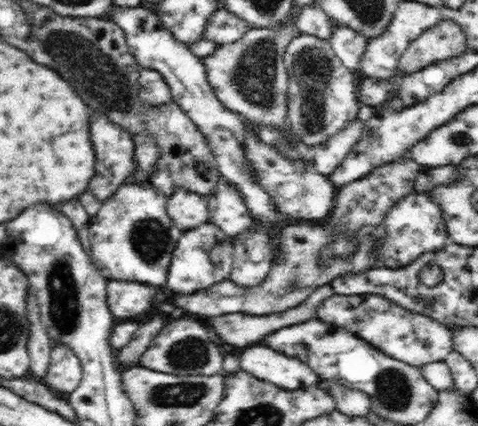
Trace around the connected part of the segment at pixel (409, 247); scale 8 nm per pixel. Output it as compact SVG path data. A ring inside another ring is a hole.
M413 192L397 200L393 208L387 212L384 225L386 228L385 242L377 250L377 260L383 266L407 266L424 252L441 250L452 242L441 209L423 192Z

